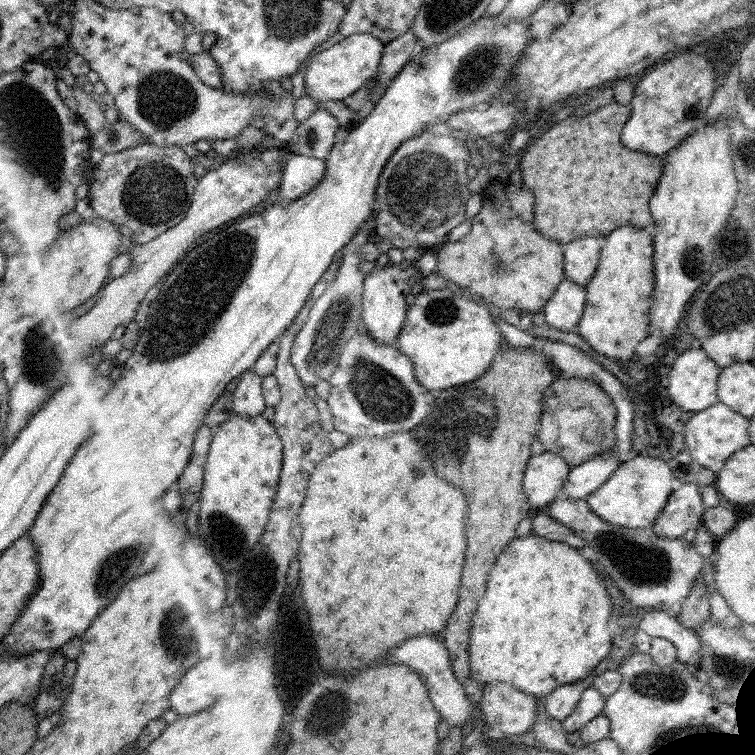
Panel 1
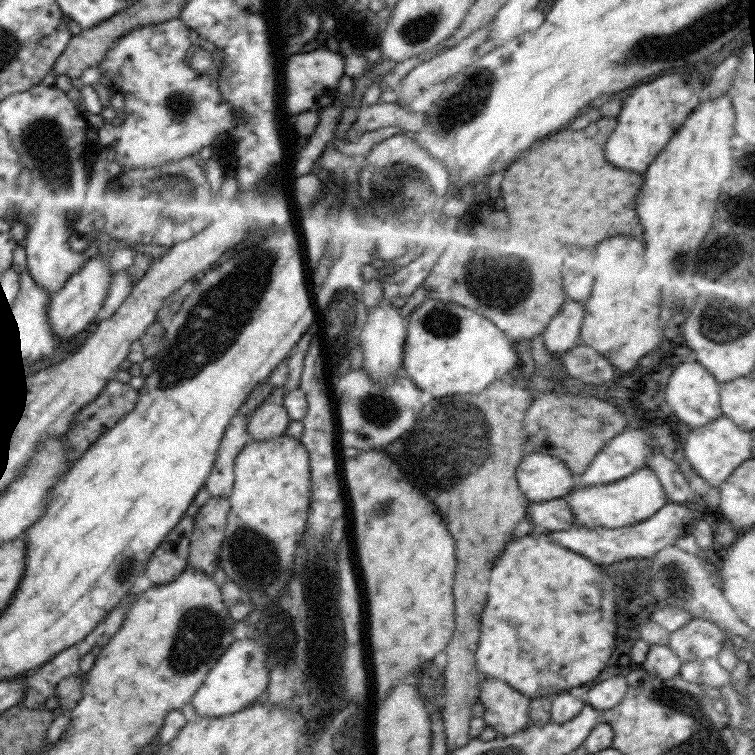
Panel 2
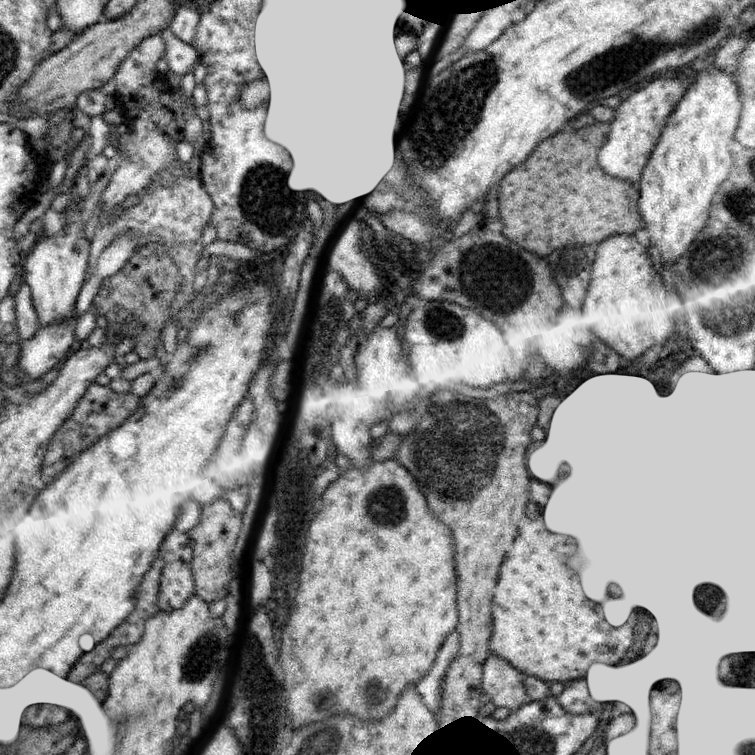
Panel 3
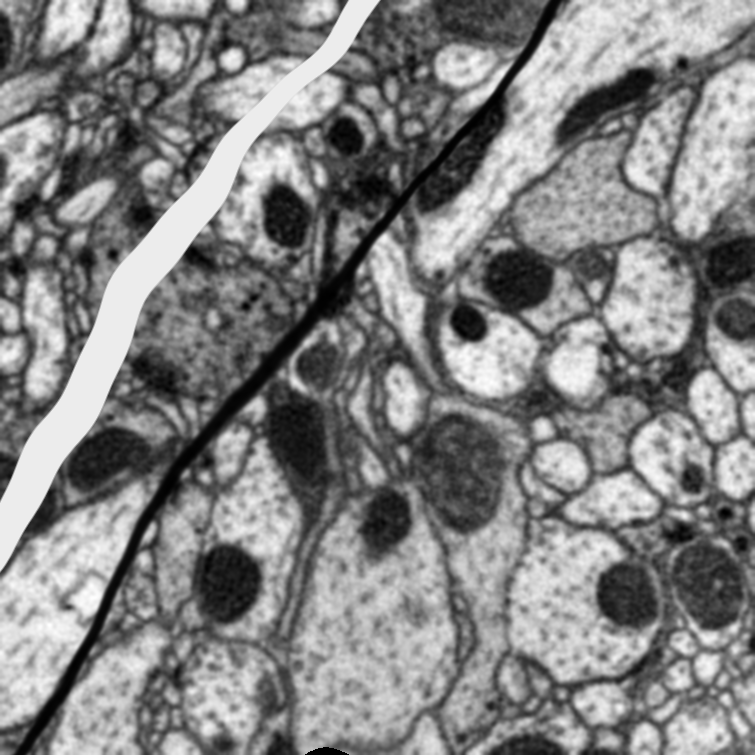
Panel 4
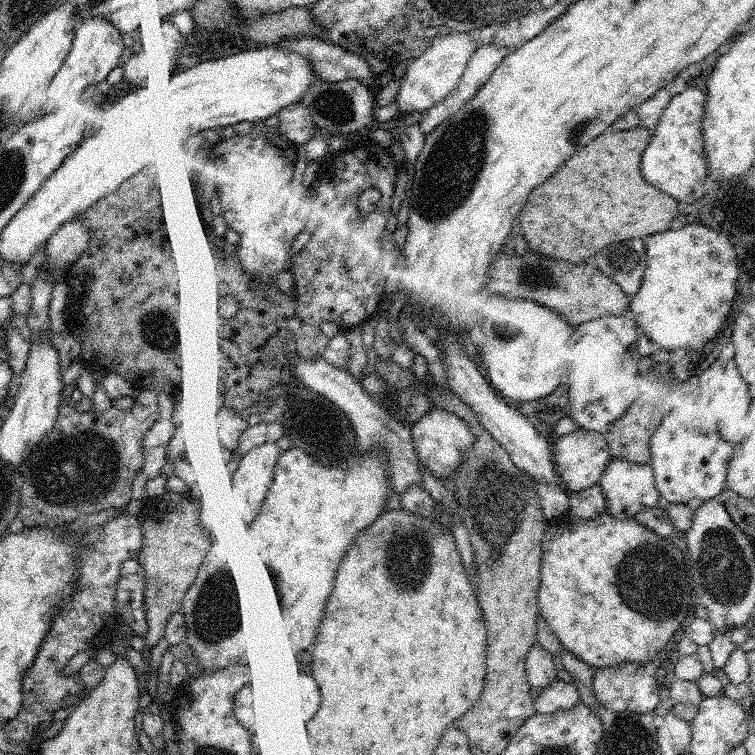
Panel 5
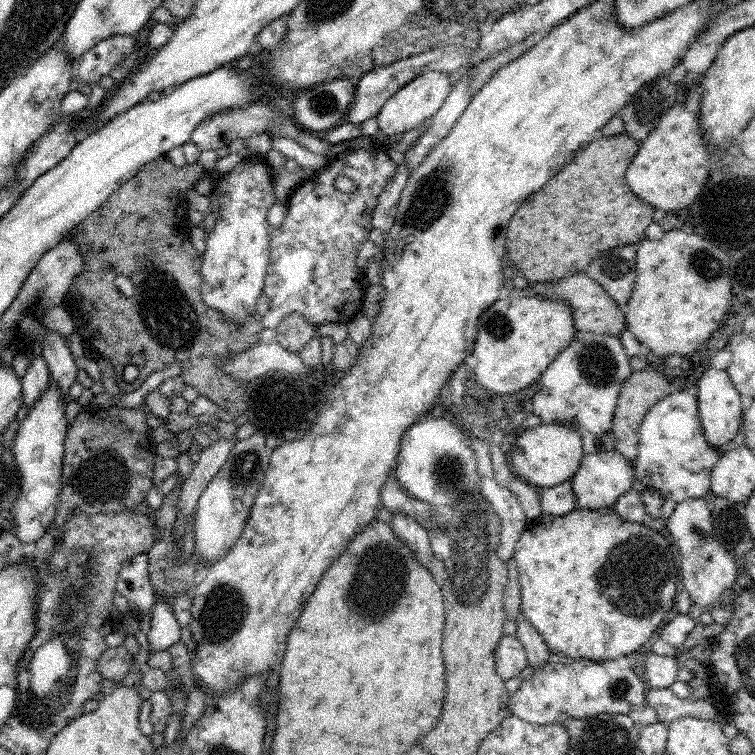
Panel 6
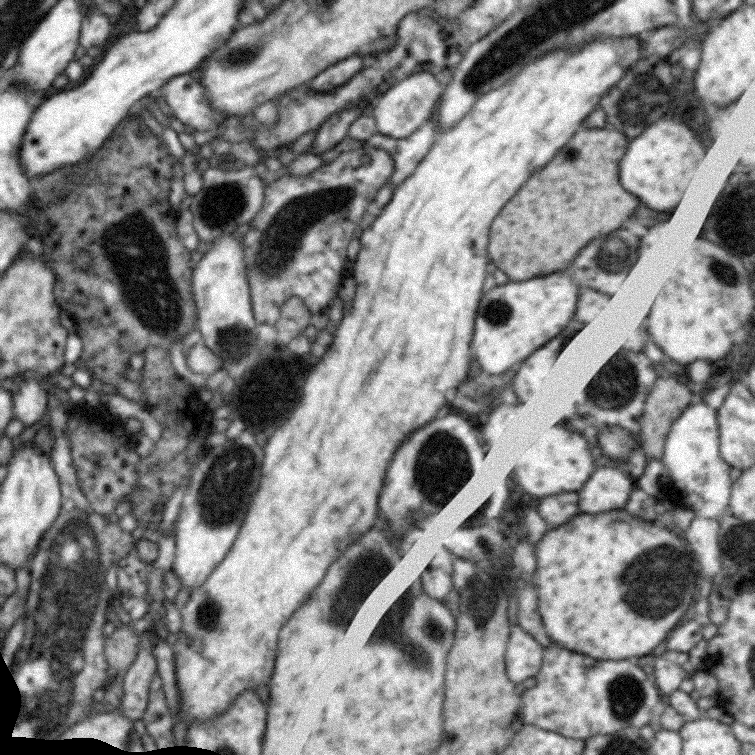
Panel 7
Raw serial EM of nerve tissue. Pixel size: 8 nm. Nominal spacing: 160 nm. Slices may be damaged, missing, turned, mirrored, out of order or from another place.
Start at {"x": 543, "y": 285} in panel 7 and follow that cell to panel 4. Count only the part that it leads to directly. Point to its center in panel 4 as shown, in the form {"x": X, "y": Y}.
{"x": 489, "y": 352}

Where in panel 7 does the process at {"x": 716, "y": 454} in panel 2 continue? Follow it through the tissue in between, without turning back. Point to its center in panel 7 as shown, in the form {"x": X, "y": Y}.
{"x": 754, "y": 496}

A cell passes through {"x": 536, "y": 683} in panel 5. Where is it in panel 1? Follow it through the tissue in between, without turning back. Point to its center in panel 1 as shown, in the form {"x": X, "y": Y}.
{"x": 507, "y": 710}

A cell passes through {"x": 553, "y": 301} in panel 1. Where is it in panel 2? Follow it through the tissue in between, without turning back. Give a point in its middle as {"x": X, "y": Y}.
{"x": 564, "y": 333}

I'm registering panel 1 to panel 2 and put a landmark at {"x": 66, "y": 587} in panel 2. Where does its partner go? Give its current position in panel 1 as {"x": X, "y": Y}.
{"x": 54, "y": 594}

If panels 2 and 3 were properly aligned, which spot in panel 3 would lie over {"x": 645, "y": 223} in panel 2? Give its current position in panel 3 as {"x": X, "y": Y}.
{"x": 644, "y": 222}

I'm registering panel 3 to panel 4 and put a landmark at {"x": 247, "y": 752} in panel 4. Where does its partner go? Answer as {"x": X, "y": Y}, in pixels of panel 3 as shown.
{"x": 233, "y": 743}

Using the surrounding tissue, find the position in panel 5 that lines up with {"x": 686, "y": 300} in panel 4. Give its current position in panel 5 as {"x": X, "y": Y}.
{"x": 707, "y": 290}

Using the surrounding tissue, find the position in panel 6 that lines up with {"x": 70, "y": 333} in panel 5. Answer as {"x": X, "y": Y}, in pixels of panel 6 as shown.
{"x": 81, "y": 326}

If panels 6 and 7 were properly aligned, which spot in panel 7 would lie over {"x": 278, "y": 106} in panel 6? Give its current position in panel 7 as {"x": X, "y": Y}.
{"x": 269, "y": 99}

